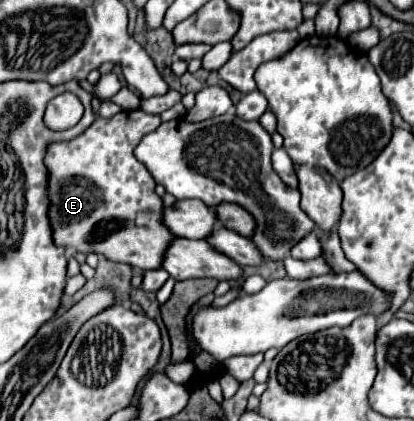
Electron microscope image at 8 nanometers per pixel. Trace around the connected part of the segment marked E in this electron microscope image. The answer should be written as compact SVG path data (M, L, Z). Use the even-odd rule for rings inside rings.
M141 109L119 111L109 119L97 115L83 135L47 147L47 215L57 247L73 247L85 255L97 253L143 271L159 269L163 247L173 235L161 223L163 203L155 193L155 181L133 155L139 141L159 125L159 115Z

